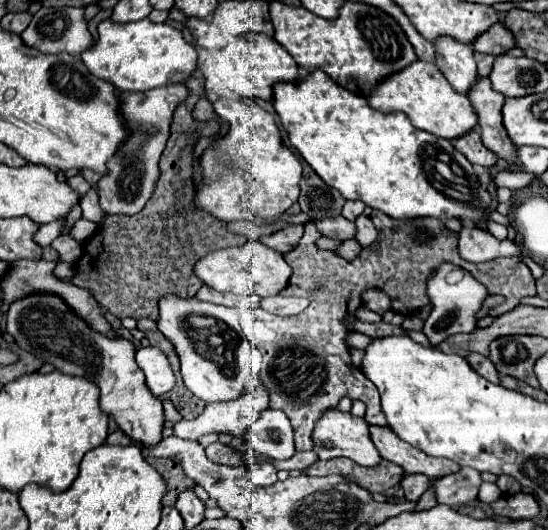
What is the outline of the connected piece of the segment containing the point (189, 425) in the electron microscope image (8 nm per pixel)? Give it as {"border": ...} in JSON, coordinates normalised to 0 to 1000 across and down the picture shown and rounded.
{"border":[[[467,730],[460,742],[442,745],[431,757],[420,760],[380,760],[376,772],[358,787],[358,791],[332,791],[318,802],[318,821],[328,828],[347,828],[347,832],[361,832],[369,821],[383,821],[383,817],[416,817],[425,825],[440,826],[456,802],[464,802],[474,791],[474,779],[489,768],[489,742],[482,738],[482,730]]]}

